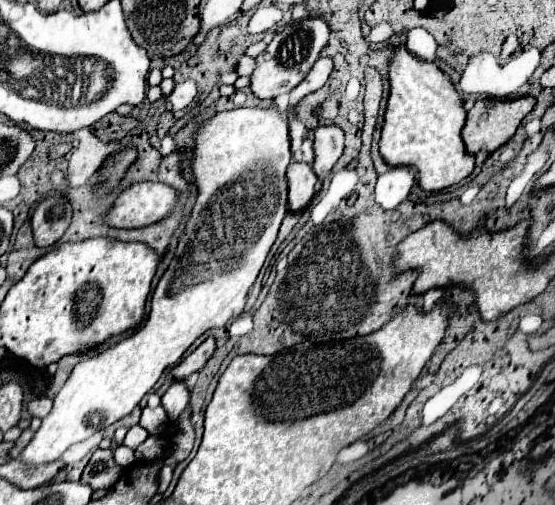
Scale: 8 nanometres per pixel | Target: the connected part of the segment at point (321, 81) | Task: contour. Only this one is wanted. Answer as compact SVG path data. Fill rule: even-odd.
M322 54L322 56L316 60L316 64L312 66L312 72L306 76L306 80L290 92L290 104L298 104L306 94L310 94L310 92L322 88L322 86L326 84L326 80L330 78L332 66L334 66L334 64L332 64L332 58L326 56L326 54Z

